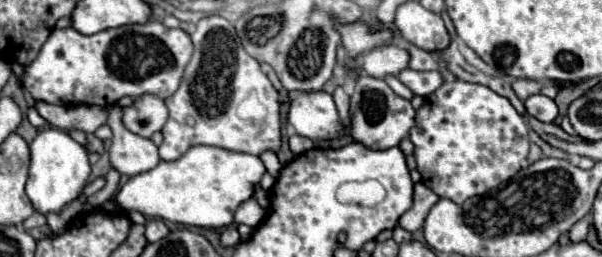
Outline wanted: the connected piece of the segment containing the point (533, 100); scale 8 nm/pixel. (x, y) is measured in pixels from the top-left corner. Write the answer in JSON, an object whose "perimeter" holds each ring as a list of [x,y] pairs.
{"perimeter":[[[531,95],[525,101],[525,109],[531,117],[535,117],[537,121],[545,121],[551,123],[557,117],[557,105],[553,99],[545,97],[545,95]]]}

